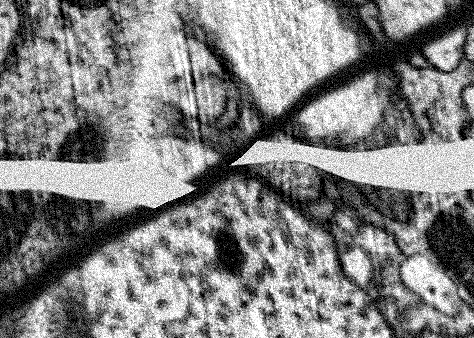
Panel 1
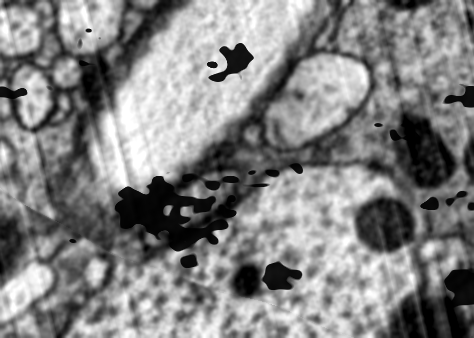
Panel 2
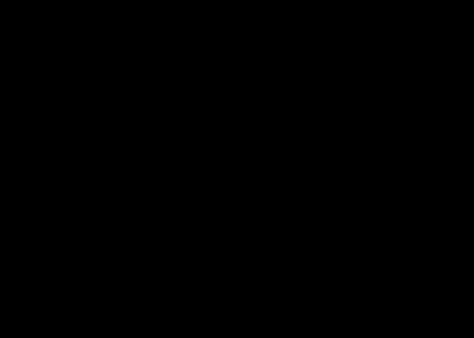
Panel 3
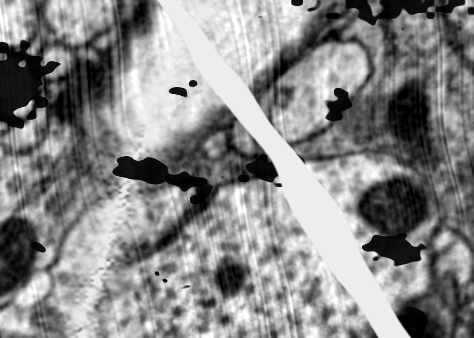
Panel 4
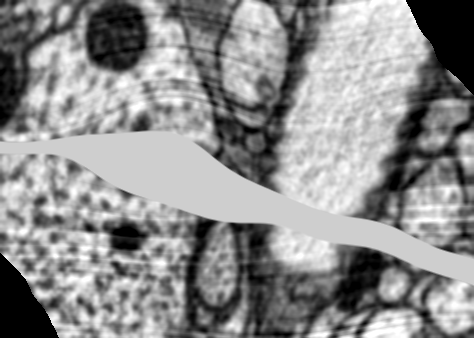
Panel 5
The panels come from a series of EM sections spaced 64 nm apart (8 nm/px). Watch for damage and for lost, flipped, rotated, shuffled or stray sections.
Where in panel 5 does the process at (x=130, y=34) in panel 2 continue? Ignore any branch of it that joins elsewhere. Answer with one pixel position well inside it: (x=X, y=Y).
(x=413, y=164)

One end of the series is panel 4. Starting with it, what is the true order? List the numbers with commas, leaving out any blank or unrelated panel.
4, 5, 1, 2

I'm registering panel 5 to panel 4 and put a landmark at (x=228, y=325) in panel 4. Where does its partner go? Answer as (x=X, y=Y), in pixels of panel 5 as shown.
(x=88, y=256)

